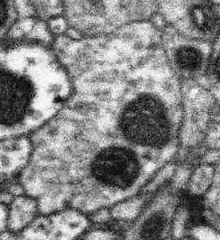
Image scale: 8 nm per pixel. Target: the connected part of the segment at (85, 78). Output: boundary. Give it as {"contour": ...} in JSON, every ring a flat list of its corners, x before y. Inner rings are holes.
{"contour":[[138,19,131,21,115,32,97,34,95,36,84,35,81,39,73,39,69,35,52,35,52,47,61,62,67,66,74,83,73,96,63,104,57,115,54,115,45,125,29,134,32,150,27,165,19,173,19,182,24,187,25,194,37,196,37,213,50,214,60,209,73,208,89,217,95,217,103,207,112,208,117,203,138,195,138,190,149,183,157,171,169,161,176,160,179,149,183,145,181,131,185,125,185,108,183,108,183,91,181,91,181,77,175,72,164,45,164,33,159,31,155,23,150,19]]}

